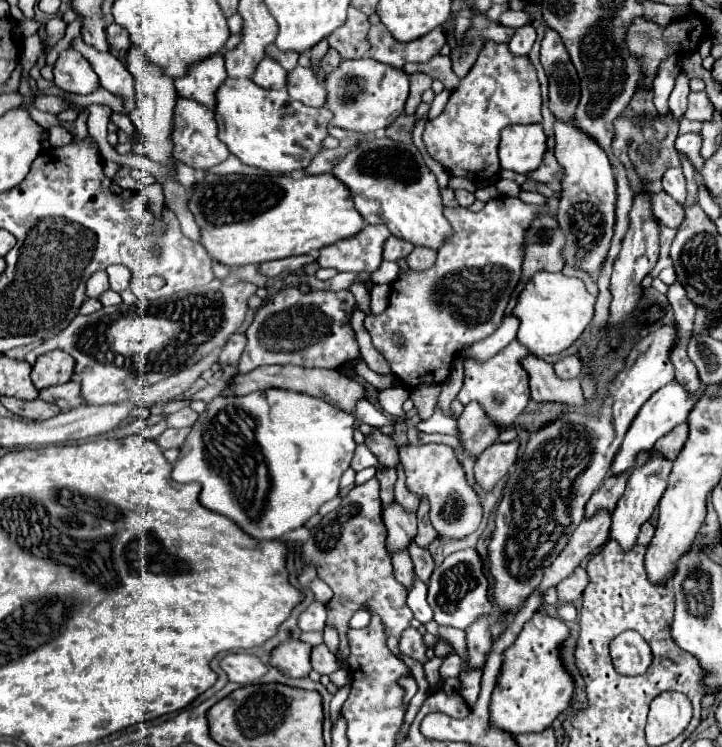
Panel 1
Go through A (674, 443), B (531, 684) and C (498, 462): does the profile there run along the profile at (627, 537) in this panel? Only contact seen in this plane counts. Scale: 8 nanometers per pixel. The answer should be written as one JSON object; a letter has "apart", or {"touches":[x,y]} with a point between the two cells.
{"A":{"touches":[661,457]},"B":"apart","C":"apart"}

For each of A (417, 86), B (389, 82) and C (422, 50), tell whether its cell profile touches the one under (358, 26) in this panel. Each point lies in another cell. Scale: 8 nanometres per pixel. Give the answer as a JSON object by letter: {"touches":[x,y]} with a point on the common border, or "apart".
{"A":"apart","B":{"touches":[355,58]},"C":{"touches":[368,41]}}

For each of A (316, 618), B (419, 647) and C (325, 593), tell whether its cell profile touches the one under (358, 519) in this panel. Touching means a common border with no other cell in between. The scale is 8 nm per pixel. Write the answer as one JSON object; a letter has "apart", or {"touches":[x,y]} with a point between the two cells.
{"A":{"touches":[326,614]},"B":{"touches":[400,639]},"C":{"touches":[328,586]}}

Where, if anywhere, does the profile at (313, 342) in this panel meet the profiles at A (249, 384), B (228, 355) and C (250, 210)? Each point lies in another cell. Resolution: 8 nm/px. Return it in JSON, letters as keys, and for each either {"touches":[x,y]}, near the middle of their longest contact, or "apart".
{"A":{"touches":[290,364]},"B":{"touches":[244,347]},"C":"apart"}

